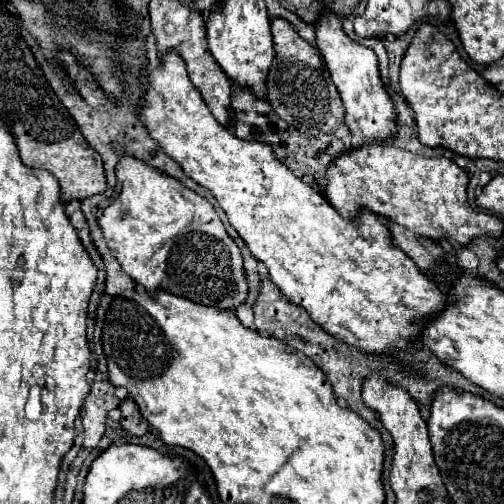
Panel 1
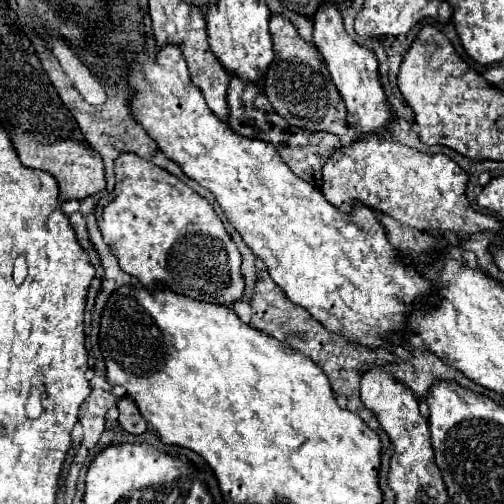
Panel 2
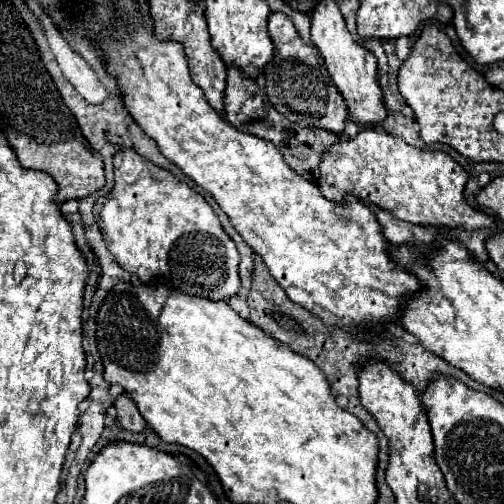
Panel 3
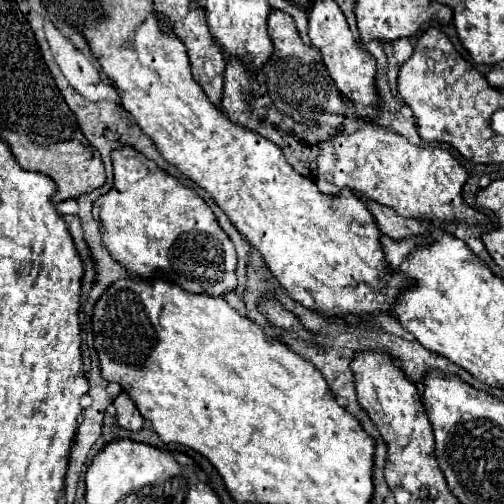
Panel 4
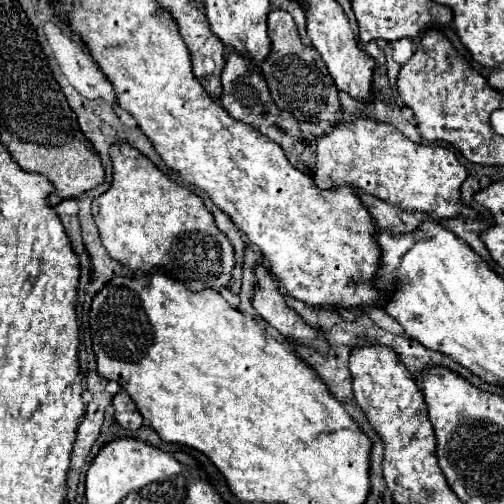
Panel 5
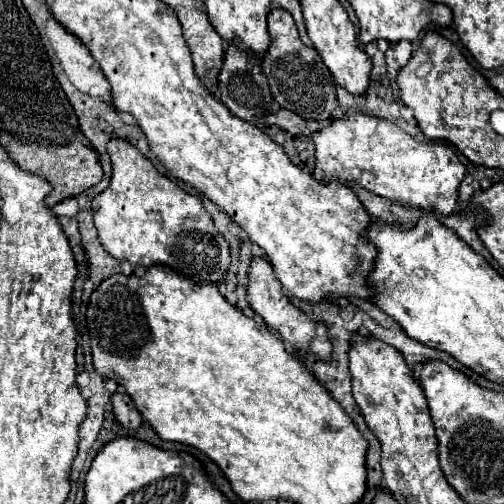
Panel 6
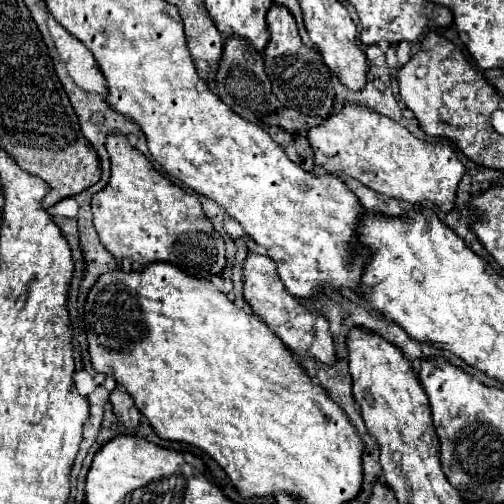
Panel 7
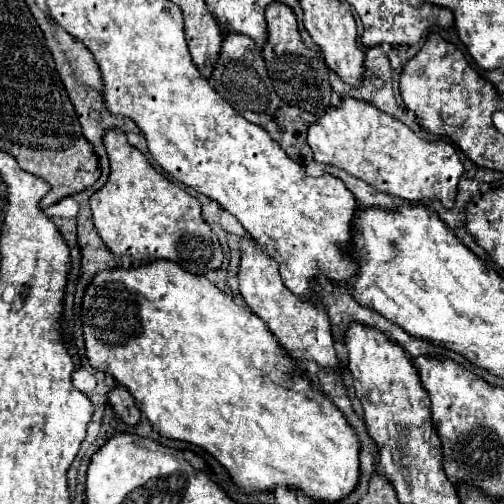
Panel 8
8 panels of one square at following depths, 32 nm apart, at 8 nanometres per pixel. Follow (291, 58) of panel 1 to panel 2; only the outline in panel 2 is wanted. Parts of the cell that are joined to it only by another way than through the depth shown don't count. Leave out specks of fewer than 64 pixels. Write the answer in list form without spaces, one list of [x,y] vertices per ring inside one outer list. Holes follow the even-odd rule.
[[[274,14],[270,18],[270,34],[274,42],[274,60],[264,76],[264,92],[272,108],[284,116],[292,126],[310,128],[312,132],[324,130],[336,136],[346,134],[346,106],[332,84],[328,68],[316,46],[306,44],[294,24],[286,16]]]

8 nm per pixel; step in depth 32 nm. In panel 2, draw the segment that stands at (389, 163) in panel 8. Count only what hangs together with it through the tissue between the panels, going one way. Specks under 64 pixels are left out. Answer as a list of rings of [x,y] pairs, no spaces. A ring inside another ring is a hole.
[[[376,132],[362,134],[352,144],[344,144],[336,148],[332,156],[326,160],[326,164],[322,166],[322,194],[328,202],[338,206],[340,210],[348,210],[352,202],[358,200],[366,204],[368,208],[390,214],[402,224],[408,224],[418,230],[434,232],[434,234],[454,232],[456,236],[464,236],[464,234],[474,234],[482,230],[500,230],[500,222],[494,216],[474,212],[474,208],[464,196],[466,182],[468,182],[468,174],[446,154],[422,154],[392,138],[380,136],[380,134],[376,136]]]

